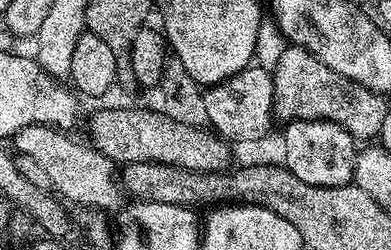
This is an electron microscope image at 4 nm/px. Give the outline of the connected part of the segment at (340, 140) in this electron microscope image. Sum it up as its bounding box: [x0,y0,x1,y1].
[283,119,357,187]

